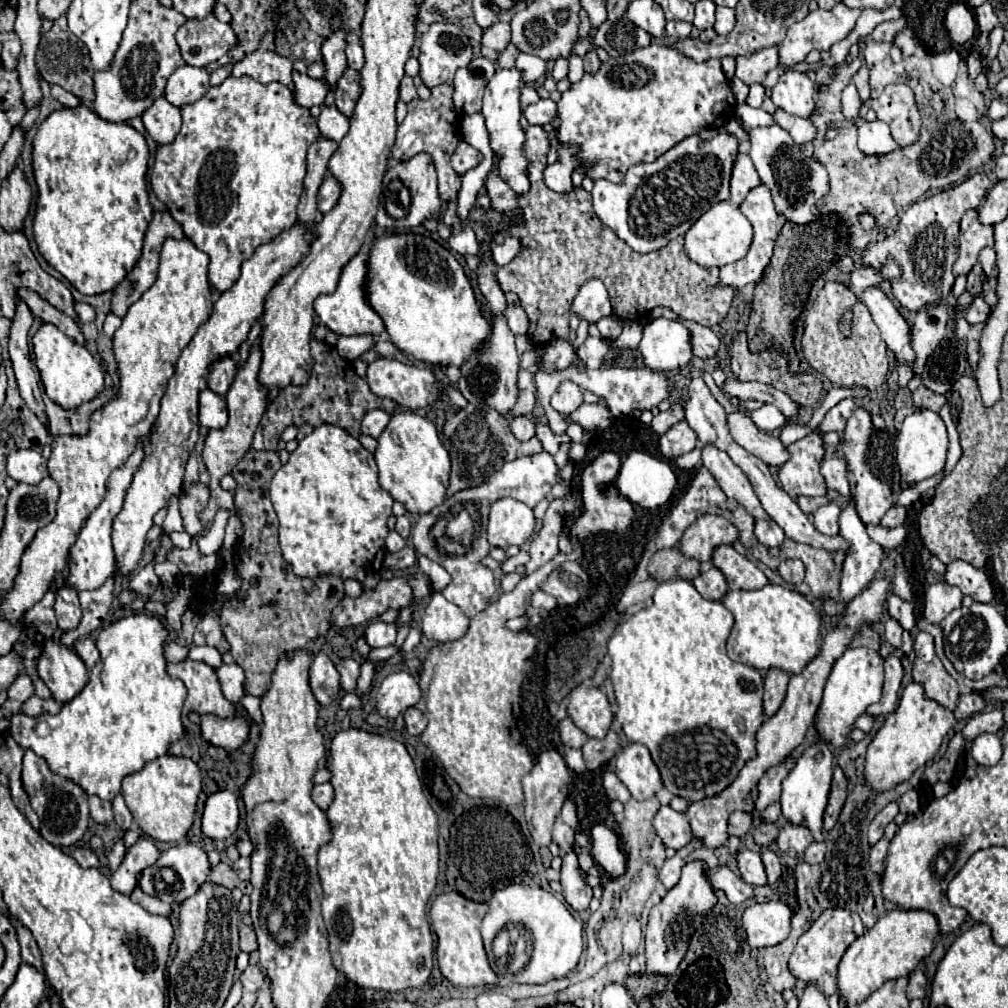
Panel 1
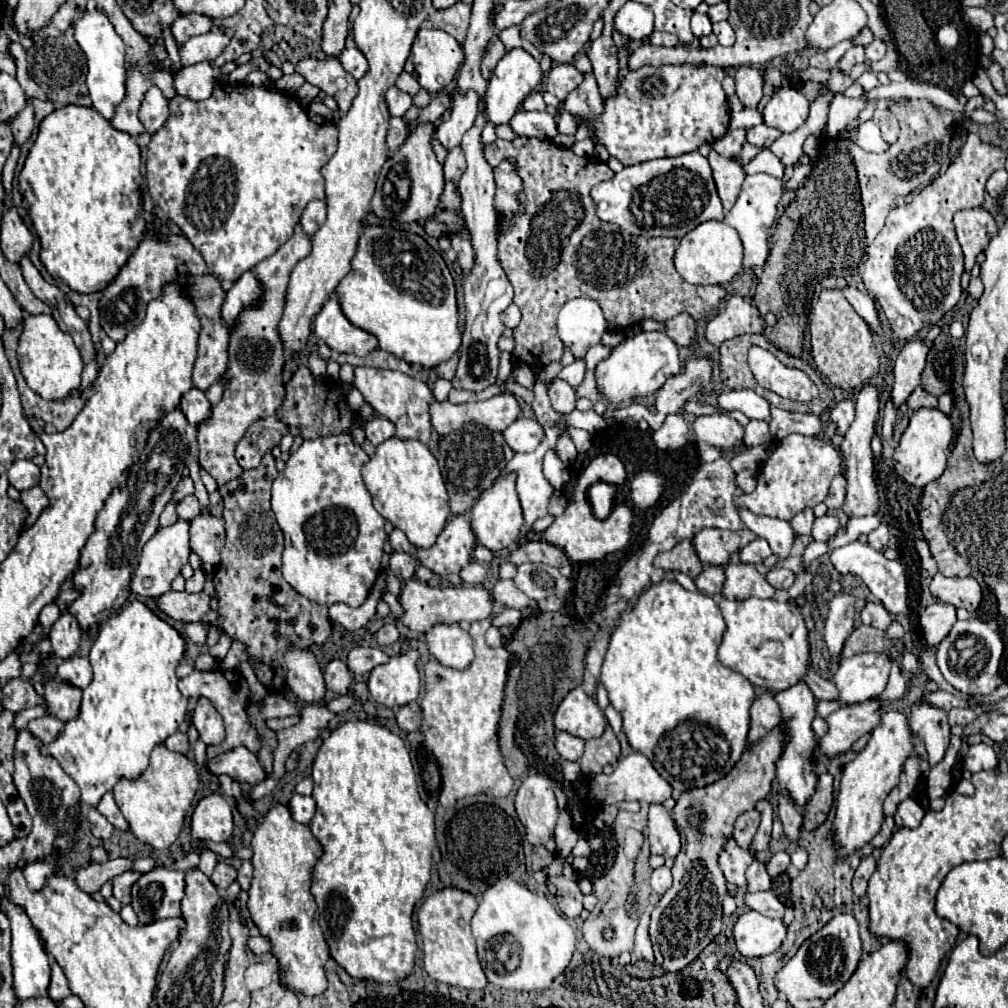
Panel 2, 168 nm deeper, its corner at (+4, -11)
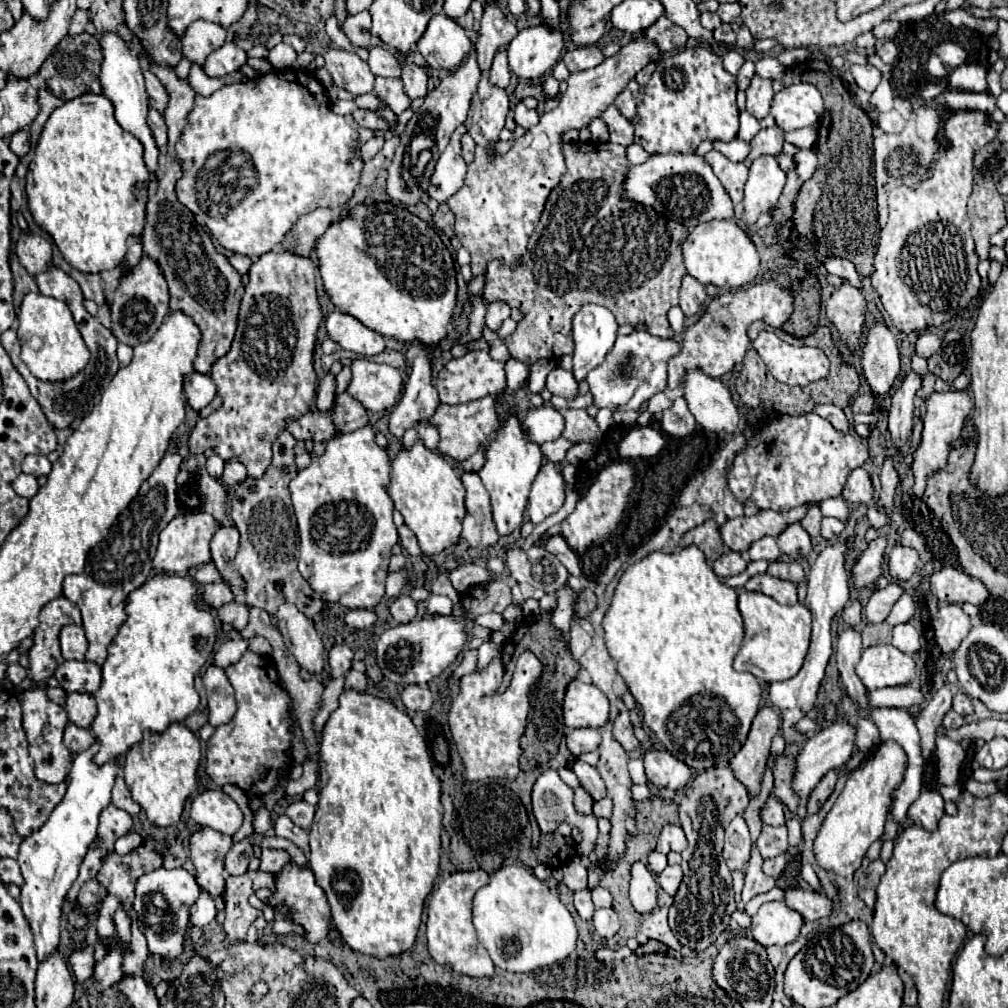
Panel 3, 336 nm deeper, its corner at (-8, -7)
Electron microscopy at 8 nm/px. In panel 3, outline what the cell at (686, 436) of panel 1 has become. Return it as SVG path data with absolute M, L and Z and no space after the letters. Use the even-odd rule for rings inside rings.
M683 397L675 399L673 407L663 411L661 427L665 433L669 433L673 437L687 437L689 433L695 431L695 417L689 413Z

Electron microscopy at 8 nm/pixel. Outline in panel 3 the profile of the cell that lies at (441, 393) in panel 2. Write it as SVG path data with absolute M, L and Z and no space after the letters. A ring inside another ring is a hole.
M469 351L463 357L451 359L439 371L435 387L439 391L441 403L447 403L447 405L467 403L473 399L481 399L485 395L497 395L499 391L503 391L507 387L505 385L505 363L491 359L491 355L487 351Z

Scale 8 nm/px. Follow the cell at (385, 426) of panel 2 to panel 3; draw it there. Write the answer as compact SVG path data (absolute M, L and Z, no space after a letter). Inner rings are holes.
M421 351L413 361L413 371L405 383L403 397L391 413L389 431L401 439L407 429L433 417L439 403L439 395L431 383L431 363L425 351Z

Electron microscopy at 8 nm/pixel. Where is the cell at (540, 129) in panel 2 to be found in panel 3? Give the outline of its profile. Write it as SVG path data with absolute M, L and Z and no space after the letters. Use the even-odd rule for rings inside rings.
M517 103L517 105L515 105L515 109L513 109L513 119L515 119L515 123L517 123L519 127L529 129L529 127L537 125L539 115L537 115L537 111L535 111L535 109L527 109L523 103Z

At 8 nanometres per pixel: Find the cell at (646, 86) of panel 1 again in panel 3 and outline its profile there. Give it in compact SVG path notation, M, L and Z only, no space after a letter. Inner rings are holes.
M693 47L677 55L665 55L657 61L657 69L645 85L639 123L635 123L635 143L649 153L693 153L705 139L733 141L739 129L735 95L737 81L723 69L721 57L713 51Z

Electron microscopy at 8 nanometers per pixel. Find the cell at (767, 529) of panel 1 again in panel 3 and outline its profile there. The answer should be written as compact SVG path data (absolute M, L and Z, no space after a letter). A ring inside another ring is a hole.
M763 537L763 539L755 541L751 545L751 549L749 549L749 559L751 561L759 561L759 559L763 559L763 561L775 561L775 559L779 559L779 555L781 553L779 553L775 537Z

